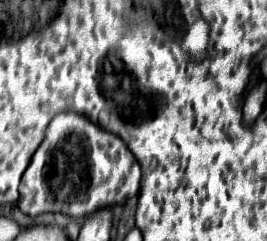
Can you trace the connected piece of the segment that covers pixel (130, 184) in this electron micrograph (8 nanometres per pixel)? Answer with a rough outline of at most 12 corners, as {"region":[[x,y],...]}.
{"region":[[59,112],[17,206],[85,218],[137,196],[119,136]]}

